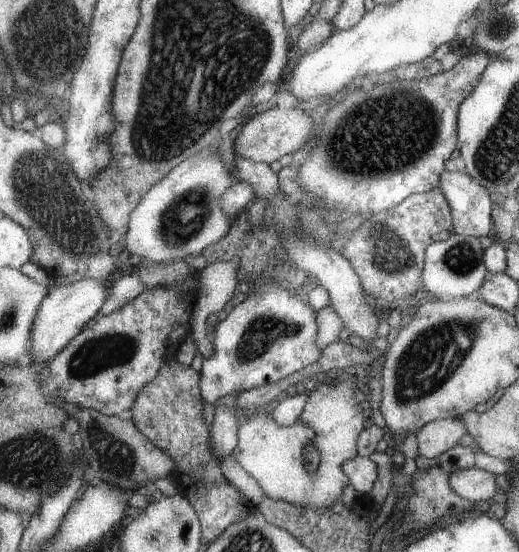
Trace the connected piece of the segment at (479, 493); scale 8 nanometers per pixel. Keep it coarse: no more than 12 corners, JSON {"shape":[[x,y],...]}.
{"shape":[[475,467],[448,474],[459,498],[499,497],[495,474]]}

